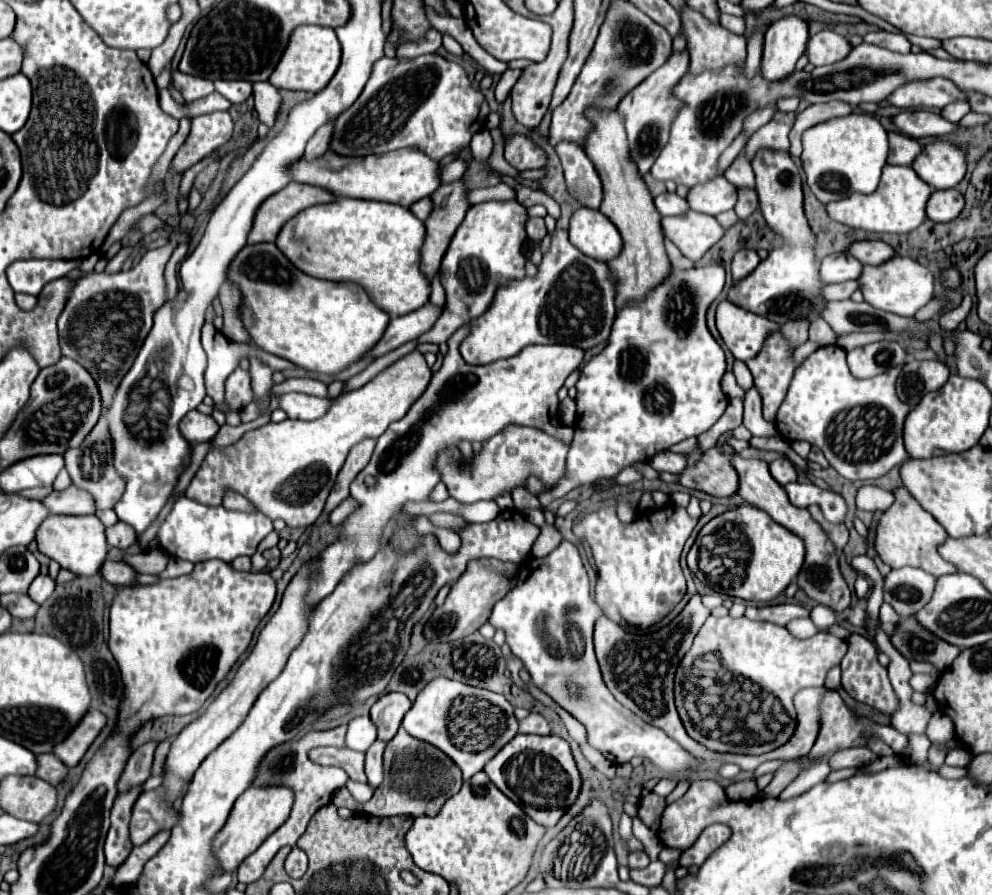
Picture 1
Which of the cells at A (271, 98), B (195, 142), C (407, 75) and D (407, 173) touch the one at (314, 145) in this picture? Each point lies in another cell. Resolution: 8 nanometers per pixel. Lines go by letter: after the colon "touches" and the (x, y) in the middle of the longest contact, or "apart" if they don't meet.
A: apart
B: apart
C: touches (332, 134)
D: touches (316, 158)

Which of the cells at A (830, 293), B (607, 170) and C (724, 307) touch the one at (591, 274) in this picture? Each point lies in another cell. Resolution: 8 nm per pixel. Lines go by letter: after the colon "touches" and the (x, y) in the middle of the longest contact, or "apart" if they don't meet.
A: apart
B: touches (614, 286)
C: apart

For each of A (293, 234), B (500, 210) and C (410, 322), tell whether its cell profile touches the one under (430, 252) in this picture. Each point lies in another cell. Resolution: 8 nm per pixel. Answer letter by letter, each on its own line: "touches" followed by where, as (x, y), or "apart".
A: touches (420, 255)
B: touches (450, 239)
C: apart

